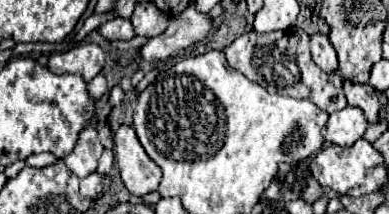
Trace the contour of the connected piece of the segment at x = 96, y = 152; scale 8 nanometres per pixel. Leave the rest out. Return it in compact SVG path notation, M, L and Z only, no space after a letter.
M85 127L79 133L75 149L63 157L63 163L77 175L77 177L87 177L97 169L97 161L103 153L103 145L97 139L97 131L93 127Z

